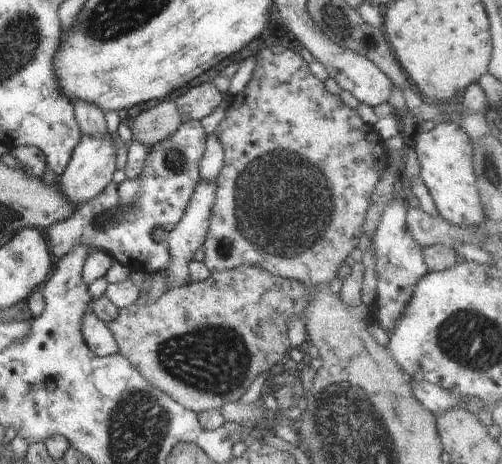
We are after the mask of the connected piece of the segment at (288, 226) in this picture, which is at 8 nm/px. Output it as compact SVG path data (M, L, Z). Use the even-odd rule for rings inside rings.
M284 46L267 47L256 53L256 66L250 82L239 95L234 95L230 100L230 106L226 110L226 118L215 129L218 142L224 148L223 166L216 177L216 202L214 202L213 214L210 214L210 226L206 234L204 251L204 264L208 270L222 272L228 269L238 268L244 264L262 268L270 274L296 280L309 285L327 285L338 275L342 264L350 262L350 253L358 246L359 238L363 234L364 219L370 196L374 192L374 186L391 160L383 146L383 140L372 125L364 123L358 111L351 109L342 103L338 95L330 93L321 80L318 80L311 72L309 64L302 57Z

